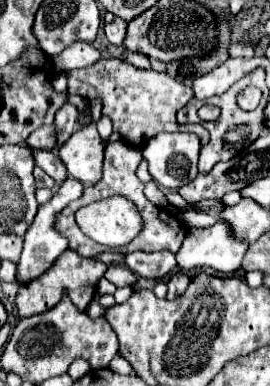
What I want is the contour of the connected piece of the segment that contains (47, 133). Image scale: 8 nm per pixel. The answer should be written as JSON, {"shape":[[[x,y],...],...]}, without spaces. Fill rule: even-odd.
{"shape":[[[43,124],[31,136],[27,138],[27,144],[33,148],[43,148],[43,150],[53,150],[57,144],[57,130],[55,124]]]}

